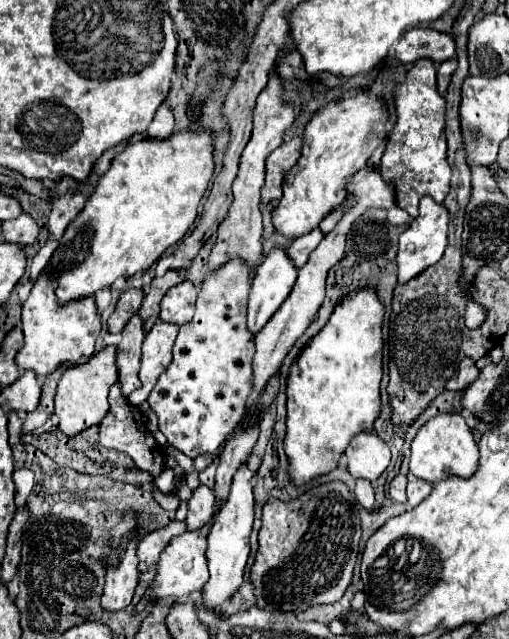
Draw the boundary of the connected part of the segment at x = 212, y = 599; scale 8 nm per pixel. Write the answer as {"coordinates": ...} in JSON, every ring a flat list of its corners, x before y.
{"coordinates":[[240,465,236,471,228,499,222,503,222,507,214,513,214,523,208,535,208,549,206,549,206,559,208,559,208,571,210,579,202,589,202,597,208,609,222,607,230,601,234,591,242,585,244,577,244,567,246,559,250,553,250,531,252,531,252,521,254,521,254,495,252,495,252,477,254,473,248,469,248,465]]}

